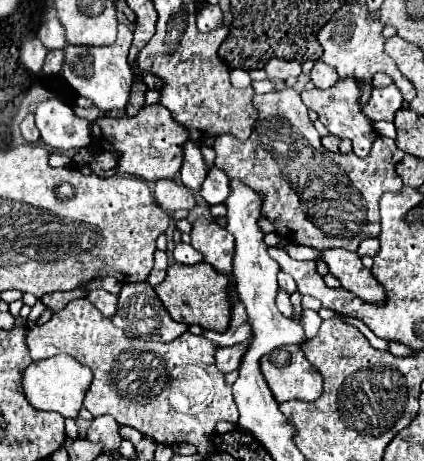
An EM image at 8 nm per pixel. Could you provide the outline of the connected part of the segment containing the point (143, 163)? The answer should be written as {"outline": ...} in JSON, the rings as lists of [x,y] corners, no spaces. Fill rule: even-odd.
{"outline":[[[162,104],[146,106],[136,116],[122,116],[122,118],[108,118],[102,116],[92,122],[92,146],[102,150],[114,150],[120,154],[118,172],[120,174],[134,174],[144,180],[158,180],[158,178],[174,178],[180,170],[184,160],[184,144],[190,140],[186,136],[186,128],[178,124],[168,108]]]}

